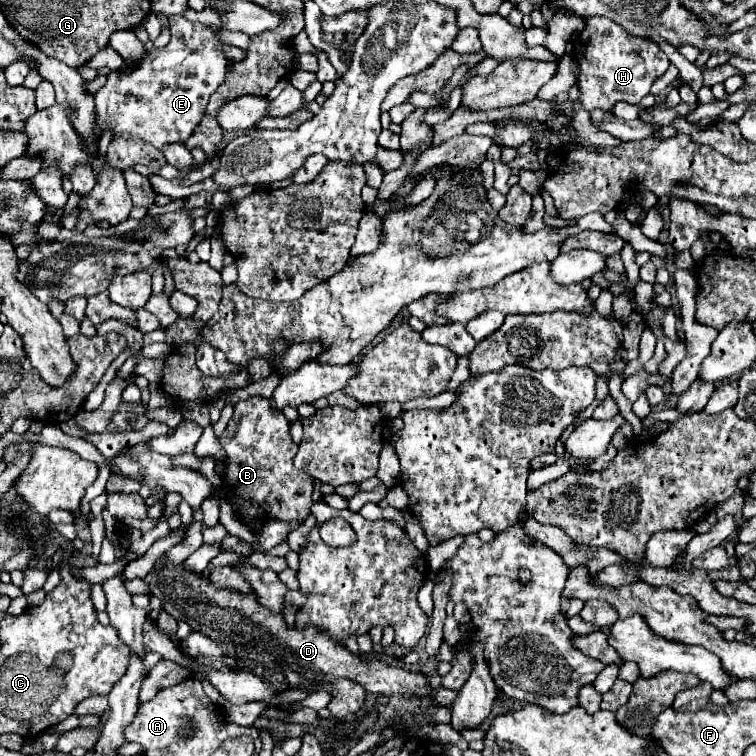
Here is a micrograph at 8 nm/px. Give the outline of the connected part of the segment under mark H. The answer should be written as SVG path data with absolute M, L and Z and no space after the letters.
M605 16L587 18L585 30L581 32L579 40L581 40L581 44L575 44L575 58L579 62L579 80L577 82L581 86L581 102L583 102L585 110L595 110L595 108L611 110L617 100L625 100L629 104L639 104L651 92L653 82L659 76L663 76L671 64L667 58L663 58L661 48L653 40L629 36L621 26L613 24L613 20L609 20Z

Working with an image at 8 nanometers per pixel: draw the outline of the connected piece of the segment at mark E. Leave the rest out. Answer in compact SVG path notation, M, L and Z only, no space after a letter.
M171 16L171 42L159 50L147 54L147 58L131 68L129 72L113 70L107 76L105 86L95 94L95 118L99 128L107 128L117 136L133 136L141 138L147 144L163 150L169 144L183 144L199 126L205 116L205 108L209 104L211 94L225 82L225 76L233 64L231 58L223 52L221 38L207 26L189 22L183 16Z

